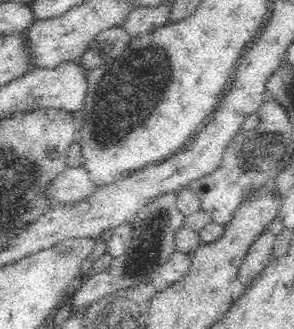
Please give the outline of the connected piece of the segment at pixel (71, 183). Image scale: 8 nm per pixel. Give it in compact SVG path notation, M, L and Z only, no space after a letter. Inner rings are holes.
M83 166L69 167L54 182L54 192L49 194L51 194L50 198L54 199L57 204L88 198L100 188L96 181L92 181L90 172Z

